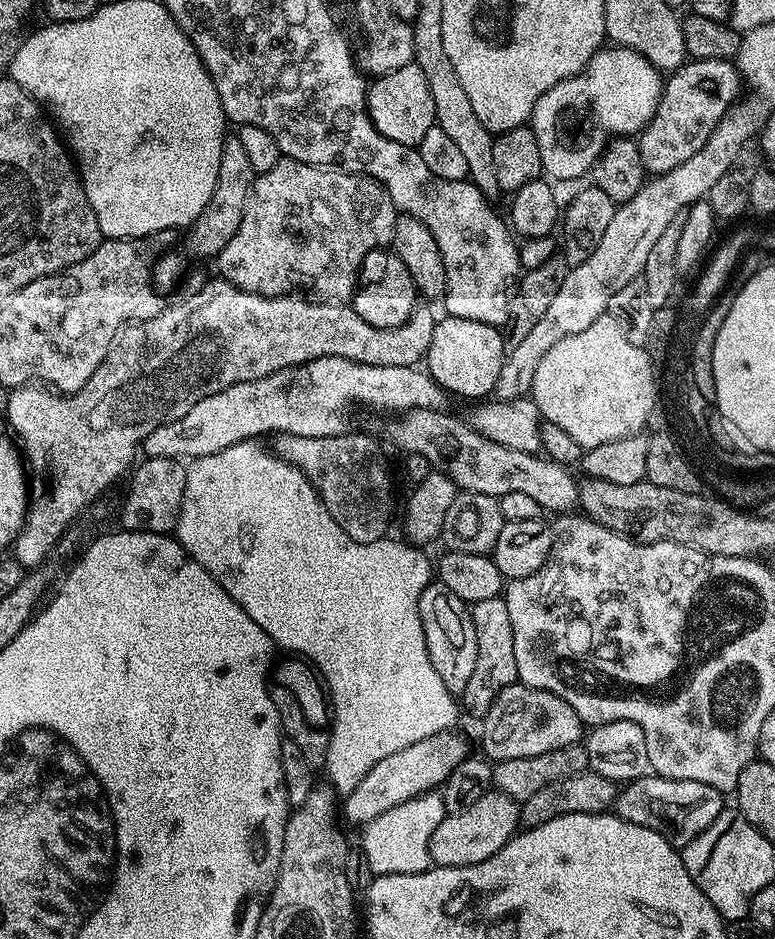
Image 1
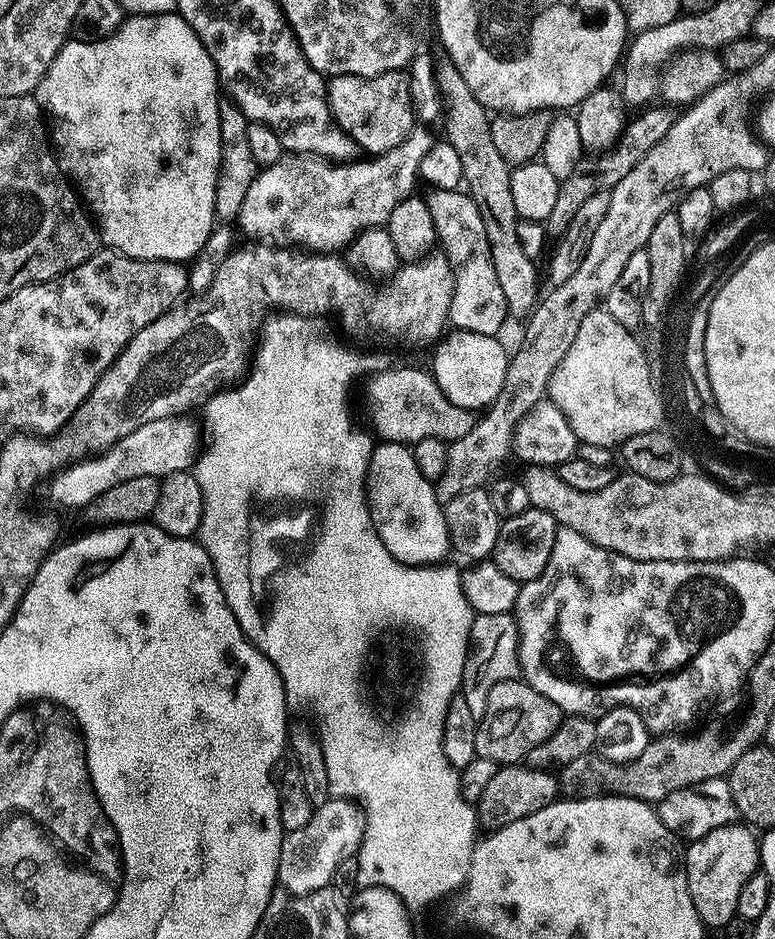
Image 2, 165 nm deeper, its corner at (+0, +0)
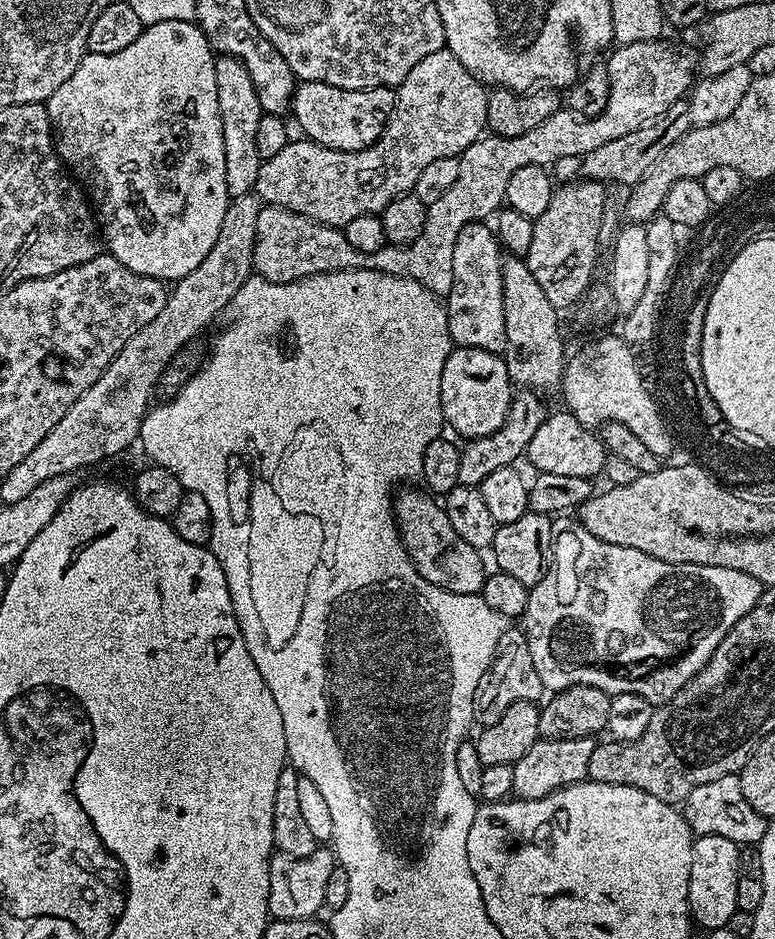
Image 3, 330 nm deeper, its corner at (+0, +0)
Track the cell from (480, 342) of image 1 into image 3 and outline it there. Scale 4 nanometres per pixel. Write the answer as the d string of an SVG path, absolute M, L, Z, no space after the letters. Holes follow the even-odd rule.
M453 347L452 353L446 358L446 366L442 366L442 410L445 425L449 429L452 427L457 432L457 437L477 440L486 434L494 434L494 430L504 425L513 395L514 385L508 376L508 367L504 365L503 355L477 348Z

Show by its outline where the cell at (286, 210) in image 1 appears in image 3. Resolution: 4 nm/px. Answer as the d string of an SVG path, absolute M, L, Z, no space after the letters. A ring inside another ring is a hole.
M447 47L439 48L434 54L426 54L410 74L395 89L394 110L388 119L388 125L375 144L357 152L339 152L316 144L310 139L289 139L286 146L274 158L263 161L258 170L258 182L254 192L264 204L273 204L279 208L289 208L292 212L302 212L313 220L329 224L332 228L343 229L346 222L353 218L374 216L384 211L384 207L394 198L409 195L418 182L418 174L430 166L434 158L459 157L475 140L485 135L488 127L486 102L488 92L485 85L454 58Z

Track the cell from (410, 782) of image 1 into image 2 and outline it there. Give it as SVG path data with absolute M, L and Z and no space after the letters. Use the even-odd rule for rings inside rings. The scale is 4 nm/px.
M330 798L319 805L302 830L284 834L276 871L279 887L296 896L329 887L341 862L361 851L365 827L365 813L361 805L351 799Z

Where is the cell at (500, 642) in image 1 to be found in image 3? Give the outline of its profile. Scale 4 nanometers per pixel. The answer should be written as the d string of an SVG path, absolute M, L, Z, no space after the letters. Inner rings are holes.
M509 626L506 634L498 638L492 664L487 674L480 680L480 688L476 691L476 703L472 709L473 721L484 728L494 726L494 722L498 722L498 718L502 718L502 714L506 714L506 710L514 706L514 702L523 700L536 702L545 695L545 692L542 678L538 678L538 670L534 670L534 658L530 658L527 638L519 627Z

